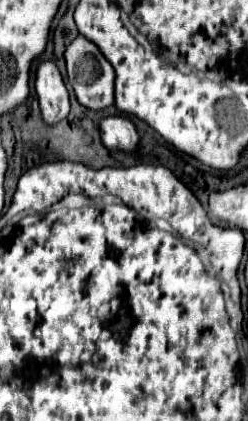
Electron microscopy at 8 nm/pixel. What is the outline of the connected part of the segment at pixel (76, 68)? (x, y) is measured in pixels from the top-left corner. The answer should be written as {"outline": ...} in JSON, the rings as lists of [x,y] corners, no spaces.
{"outline":[[[77,36],[65,50],[65,62],[69,84],[83,106],[101,110],[113,104],[115,72],[93,42]]]}

